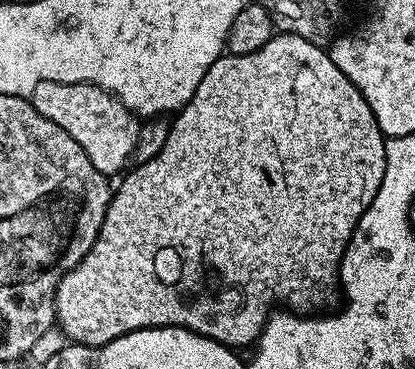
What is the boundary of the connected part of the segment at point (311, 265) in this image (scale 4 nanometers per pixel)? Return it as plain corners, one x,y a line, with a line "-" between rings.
277,32
271,40
267,40
267,44
263,44
263,48
259,48
259,52
226,53
217,58
215,64
211,64
199,88
193,93
192,100
176,111
171,123
166,143
158,154
146,163
134,165
120,179
122,182
118,186
116,183
95,244
91,244
87,256
83,256
83,260
79,260
79,264
71,268
63,280
59,280
59,288
55,292
56,329
63,331
70,343
102,346
136,330
147,330
154,326
178,326
207,336
224,346
241,348
237,346
252,347
260,338
261,330
274,313
273,305
277,298
286,302
290,311
302,316
329,308
324,306
331,305
339,298
341,261
347,244
363,212
367,212
371,200
375,200
379,184
383,184
387,139
367,100
363,100
355,84
351,84
351,80
339,72
328,49
303,40
303,36

